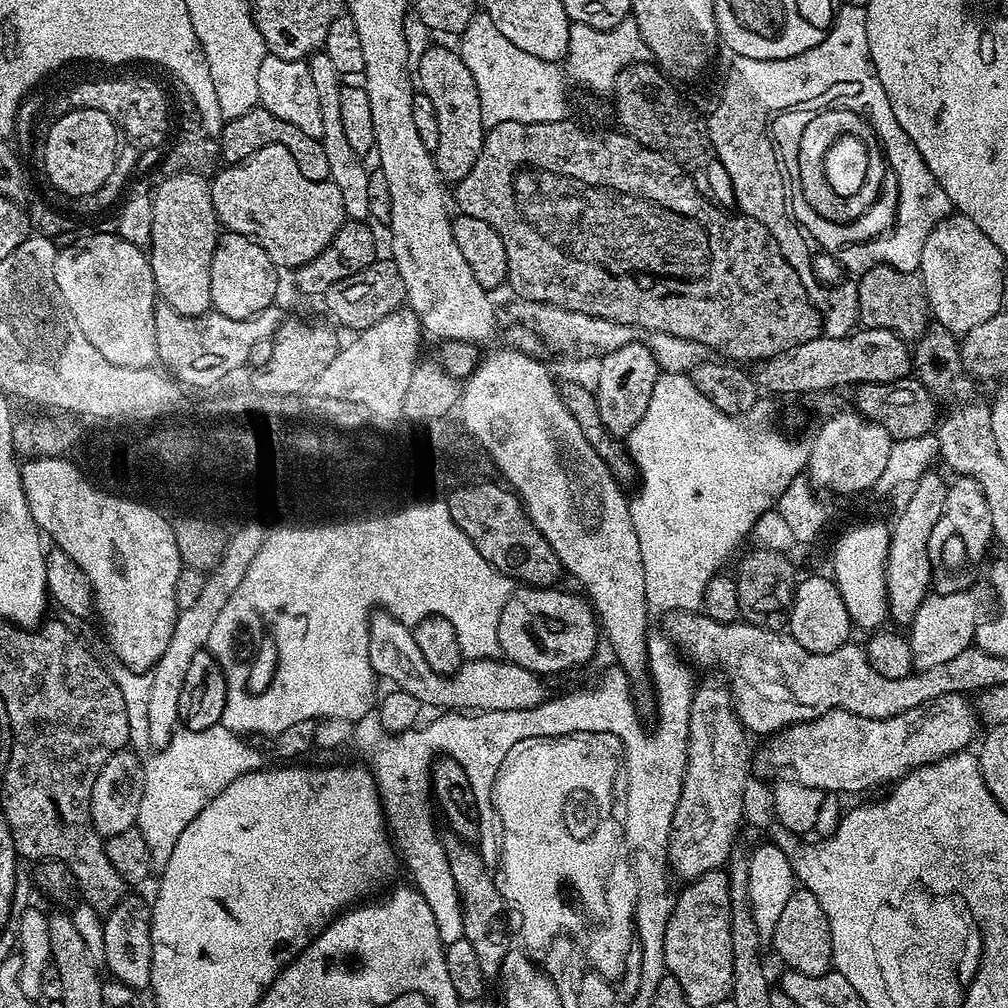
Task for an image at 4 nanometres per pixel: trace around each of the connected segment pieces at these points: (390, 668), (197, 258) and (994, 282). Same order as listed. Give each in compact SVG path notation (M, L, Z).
M376 610L368 621L370 634L370 666L381 681L389 680L393 689L410 694L417 705L429 704L436 710L530 710L545 703L545 681L522 666L501 659L464 660L453 676L439 676L422 658L413 629L403 620L395 620L389 612Z
M199 172L174 173L154 188L152 200L153 228L148 261L154 274L156 295L178 310L178 314L200 316L212 308L210 262L222 232L222 225L216 219L209 177Z
M949 214L934 230L930 230L930 238L926 238L926 246L922 246L918 275L924 283L924 293L928 299L928 310L931 319L946 330L963 334L974 330L974 326L982 326L990 318L997 316L1005 307L1002 302L1002 274L1006 270L1006 257L968 216Z

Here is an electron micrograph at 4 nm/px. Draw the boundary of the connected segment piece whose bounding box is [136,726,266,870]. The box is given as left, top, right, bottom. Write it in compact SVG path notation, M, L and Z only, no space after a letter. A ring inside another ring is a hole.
M223 726L210 730L181 727L172 733L165 748L153 751L153 756L143 761L144 785L136 829L146 838L153 869L163 870L166 862L170 862L170 854L174 854L178 834L182 834L182 830L186 830L186 826L206 810L209 802L234 782L234 778L265 767L263 754L244 740L247 739Z

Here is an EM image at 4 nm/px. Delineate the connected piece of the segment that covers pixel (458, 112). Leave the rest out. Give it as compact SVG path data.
M455 47L428 48L420 56L418 88L428 95L430 102L434 102L438 117L438 146L434 155L440 179L455 182L466 178L466 174L474 170L478 154L482 154L486 131L482 122L478 86L474 86L474 74L470 74L470 69L466 67L466 62L462 62Z

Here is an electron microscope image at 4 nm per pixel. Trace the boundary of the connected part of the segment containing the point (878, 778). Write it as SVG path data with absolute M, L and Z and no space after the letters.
M950 694L929 704L914 706L914 710L906 710L902 714L894 714L890 718L862 718L856 714L835 710L822 714L813 720L801 724L792 724L782 732L767 737L764 749L760 756L764 764L774 771L780 772L783 768L792 768L791 779L798 781L802 786L816 788L819 792L864 792L867 788L876 788L879 784L891 785L893 782L907 776L915 768L923 764L933 764L942 758L951 756L954 752L965 751L976 732L978 713L973 701L964 694Z

